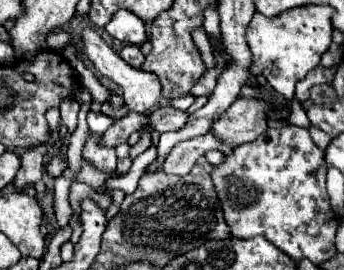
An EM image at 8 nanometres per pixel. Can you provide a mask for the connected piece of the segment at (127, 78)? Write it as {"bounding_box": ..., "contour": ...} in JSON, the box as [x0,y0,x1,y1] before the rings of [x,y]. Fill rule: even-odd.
{"bounding_box":[82,30,162,112],"contour":[[[84,30],[82,32],[82,40],[84,40],[84,46],[82,46],[82,52],[88,56],[88,60],[94,64],[96,70],[100,70],[103,76],[114,80],[120,88],[122,88],[122,98],[124,98],[124,104],[134,110],[134,112],[152,112],[154,108],[158,108],[158,102],[160,102],[160,92],[162,92],[162,84],[158,84],[158,78],[156,74],[150,74],[142,68],[132,68],[128,62],[124,62],[94,30]]]}

